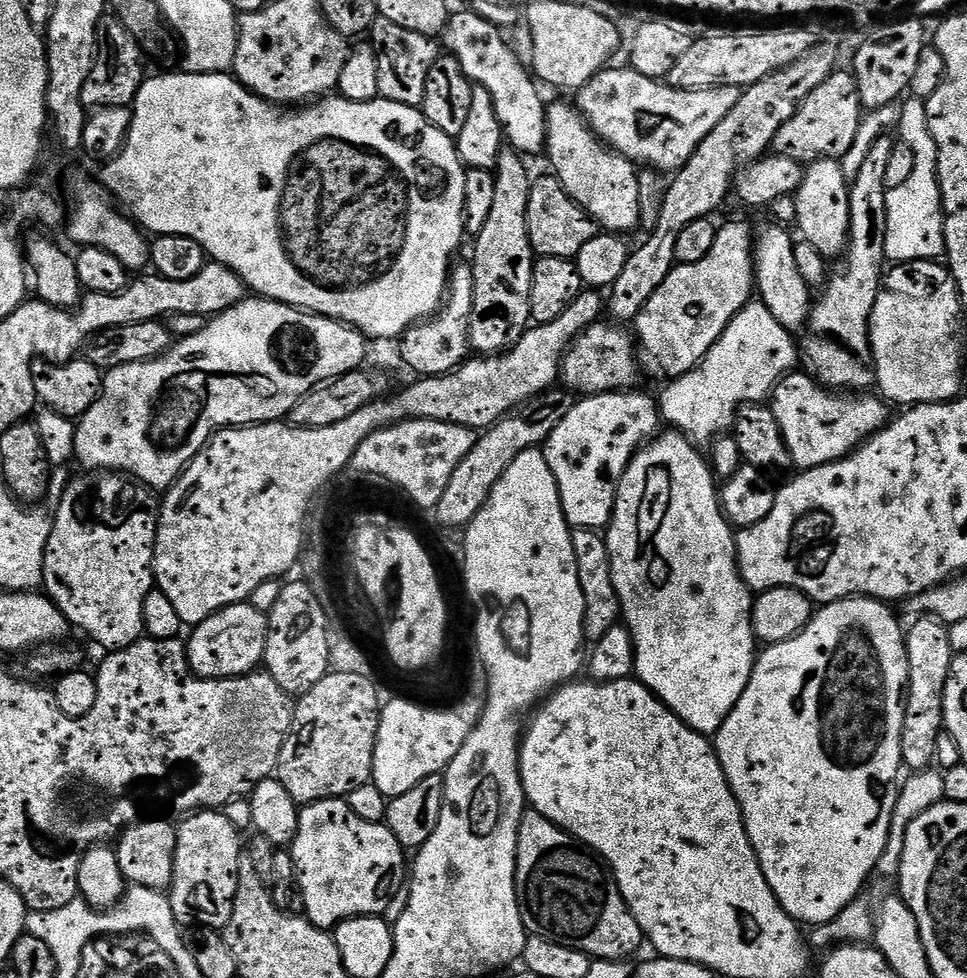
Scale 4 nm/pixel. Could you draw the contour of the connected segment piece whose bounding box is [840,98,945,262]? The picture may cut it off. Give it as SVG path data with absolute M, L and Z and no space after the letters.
M908 98L899 107L888 105L871 109L861 121L858 135L854 138L854 146L841 157L840 165L843 176L850 182L855 180L858 170L862 168L869 154L870 146L889 133L892 130L890 128L899 120L898 140L899 143L910 146L910 150L914 150L914 170L910 173L910 179L907 182L902 182L902 186L897 188L889 188L886 194L886 250L884 255L892 262L936 260L945 255L944 218L940 203L940 179L936 177L938 146L934 146L934 138L930 134L924 101Z

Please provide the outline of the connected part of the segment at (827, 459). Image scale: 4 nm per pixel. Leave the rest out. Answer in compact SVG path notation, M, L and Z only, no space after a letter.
M804 370L788 373L771 392L770 407L774 418L778 418L778 426L782 426L782 434L786 438L793 465L797 469L807 470L823 464L832 464L836 460L851 456L864 441L879 432L890 419L889 405L879 395L868 395L872 394L841 394L839 391L829 390L817 380L813 380Z

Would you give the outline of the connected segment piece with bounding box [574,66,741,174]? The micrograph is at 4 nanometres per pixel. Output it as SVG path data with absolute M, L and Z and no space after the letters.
M631 66L624 68L605 67L590 82L586 82L583 88L575 93L575 107L581 116L588 122L589 128L615 152L620 152L626 159L637 166L647 166L661 174L675 174L682 165L694 154L694 150L734 110L738 103L741 89L733 84L725 84L718 88L703 88L702 90L682 90L671 88L667 82L651 80L642 74L638 74Z

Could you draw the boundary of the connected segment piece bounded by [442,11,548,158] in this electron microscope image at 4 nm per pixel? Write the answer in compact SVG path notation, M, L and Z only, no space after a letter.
M453 11L449 15L448 22L443 28L442 39L446 47L447 55L452 56L458 62L458 66L466 74L466 78L471 80L477 88L485 88L494 102L494 110L498 114L498 122L504 127L504 135L507 143L515 151L531 158L545 151L548 143L548 109L546 100L540 97L537 81L533 73L527 67L520 65L520 60L500 41L500 36L495 27L489 24L483 16L472 12Z

